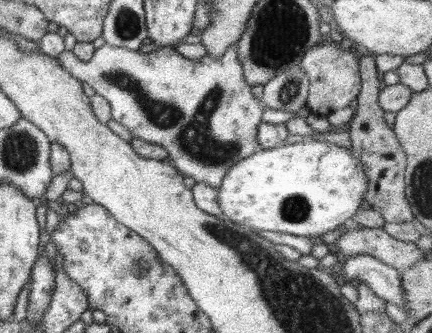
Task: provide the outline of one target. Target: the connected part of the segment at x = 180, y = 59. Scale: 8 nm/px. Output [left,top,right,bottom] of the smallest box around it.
[56,44,265,188]

